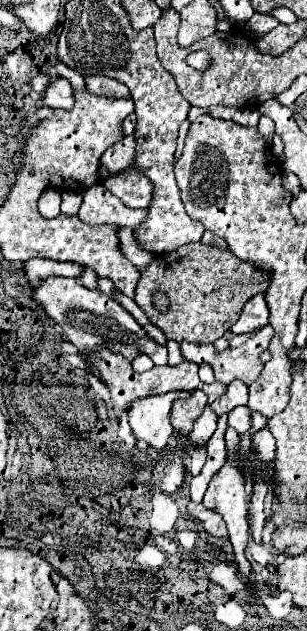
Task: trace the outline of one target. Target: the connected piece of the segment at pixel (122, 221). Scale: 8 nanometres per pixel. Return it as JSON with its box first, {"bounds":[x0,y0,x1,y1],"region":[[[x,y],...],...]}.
{"bounds":[79,184,147,228],"region":[[[95,184],[83,190],[83,204],[79,210],[79,220],[89,226],[113,224],[113,226],[135,228],[145,220],[145,216],[147,216],[145,210],[127,208],[103,184]]]}

